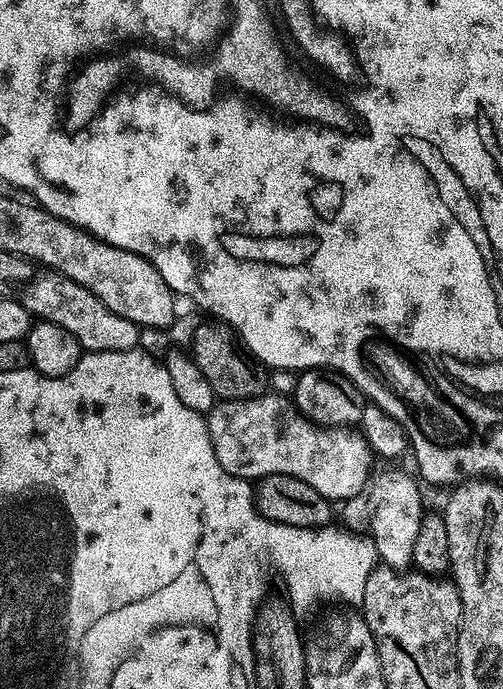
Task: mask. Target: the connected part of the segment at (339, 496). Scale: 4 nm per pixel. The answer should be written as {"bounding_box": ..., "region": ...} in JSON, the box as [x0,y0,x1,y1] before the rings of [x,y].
{"bounding_box":[206,394,374,502],"region":[[[265,394],[249,400],[220,400],[207,413],[206,419],[208,437],[222,470],[243,480],[256,482],[262,476],[286,474],[290,478],[298,478],[298,482],[306,482],[306,486],[314,486],[314,490],[318,490],[318,494],[325,496],[329,502],[343,502],[357,499],[373,475],[374,453],[364,441],[363,432],[352,426],[329,428],[307,420],[289,397]]]}

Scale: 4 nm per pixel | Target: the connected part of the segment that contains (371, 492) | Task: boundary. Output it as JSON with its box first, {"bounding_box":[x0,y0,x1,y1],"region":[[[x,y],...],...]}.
{"bounding_box":[365,470,424,570],"region":[[[386,470],[369,485],[365,503],[368,532],[375,542],[377,557],[387,566],[397,570],[411,565],[414,541],[424,515],[421,485],[419,481],[402,470]]]}

